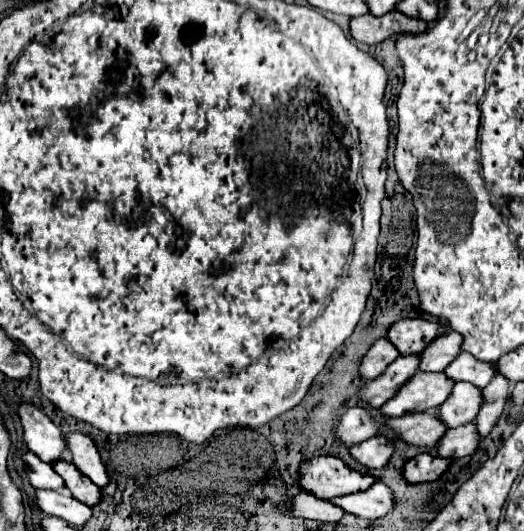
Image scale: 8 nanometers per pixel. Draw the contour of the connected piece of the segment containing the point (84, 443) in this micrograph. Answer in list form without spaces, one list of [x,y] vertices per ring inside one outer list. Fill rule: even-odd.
[[[74,431],[74,433],[66,433],[64,441],[72,455],[72,463],[76,465],[76,469],[84,473],[98,487],[104,487],[108,483],[108,473],[104,469],[104,463],[100,461],[100,453],[96,445],[92,443],[92,439],[84,433]]]

